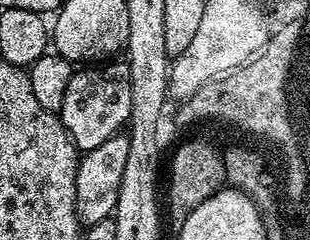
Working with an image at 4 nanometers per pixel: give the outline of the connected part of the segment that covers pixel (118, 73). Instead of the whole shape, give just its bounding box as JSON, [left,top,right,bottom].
[59,61,131,153]

